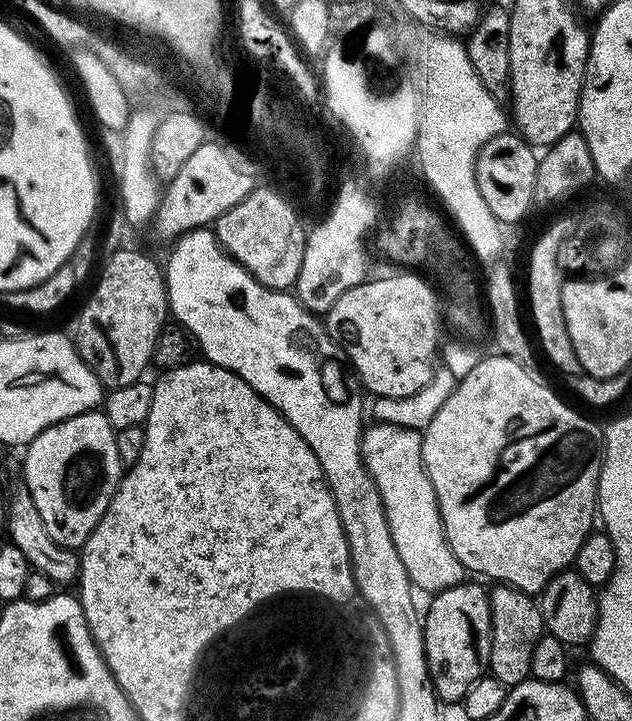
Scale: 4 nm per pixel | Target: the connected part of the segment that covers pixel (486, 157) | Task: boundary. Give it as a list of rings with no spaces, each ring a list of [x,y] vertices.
[[[505,130],[498,133],[496,137],[490,138],[485,145],[482,146],[476,158],[476,176],[478,190],[482,192],[482,199],[490,206],[490,211],[494,214],[500,223],[504,226],[516,224],[528,212],[528,207],[534,204],[534,178],[536,177],[536,165],[538,163],[537,153],[531,144],[519,134],[513,134],[511,131]]]

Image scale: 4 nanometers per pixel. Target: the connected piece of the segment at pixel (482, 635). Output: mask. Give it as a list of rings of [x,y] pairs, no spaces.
[[[461,582],[435,593],[429,599],[432,601],[428,604],[428,612],[426,608],[422,616],[428,673],[432,679],[432,685],[437,697],[445,705],[459,705],[466,698],[470,686],[474,686],[474,682],[481,680],[489,671],[488,659],[492,653],[492,619],[490,618],[489,589],[487,587],[483,588],[480,584],[468,583]]]

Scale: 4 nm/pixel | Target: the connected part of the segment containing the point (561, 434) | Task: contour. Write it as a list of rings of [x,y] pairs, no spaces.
[[[501,354],[493,355],[485,355],[465,377],[458,380],[453,393],[442,403],[442,408],[434,415],[428,427],[423,429],[420,453],[424,459],[426,474],[434,486],[446,542],[454,558],[458,558],[460,565],[469,573],[477,572],[480,576],[489,576],[492,582],[509,584],[523,592],[538,594],[547,586],[552,576],[575,565],[578,549],[582,547],[582,542],[586,542],[586,538],[593,532],[597,523],[596,491],[600,481],[600,467],[604,465],[602,428],[594,421],[587,420],[582,413],[575,412],[554,389],[547,388],[539,380],[540,376],[537,373],[527,373],[515,358]]]

